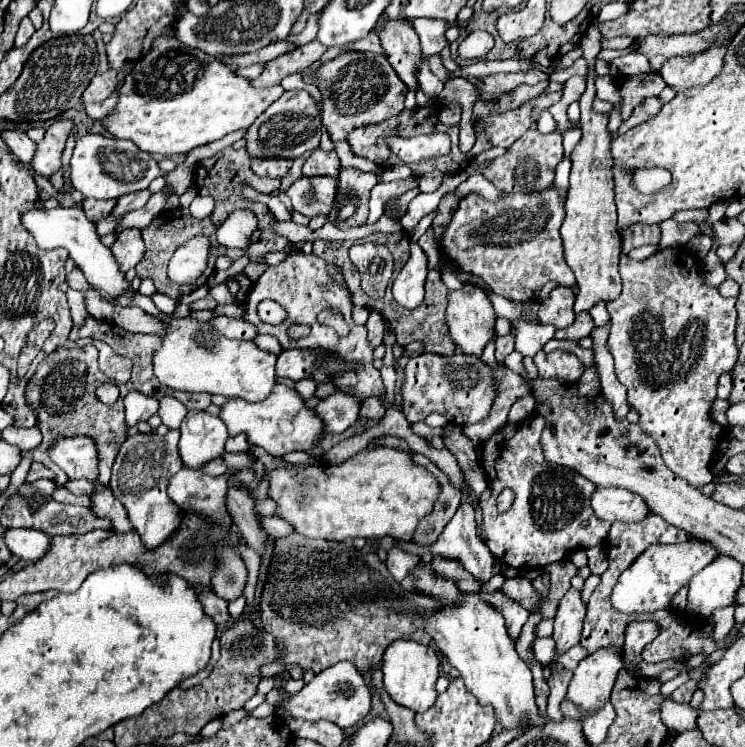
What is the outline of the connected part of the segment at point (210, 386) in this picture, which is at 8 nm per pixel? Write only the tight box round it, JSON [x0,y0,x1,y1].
[152,316,276,402]

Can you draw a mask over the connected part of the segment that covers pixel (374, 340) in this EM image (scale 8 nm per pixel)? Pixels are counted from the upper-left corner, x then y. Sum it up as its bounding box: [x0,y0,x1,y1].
[365,308,384,348]

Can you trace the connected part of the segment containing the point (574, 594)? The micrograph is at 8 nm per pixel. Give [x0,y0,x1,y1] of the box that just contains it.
[554,588,586,654]

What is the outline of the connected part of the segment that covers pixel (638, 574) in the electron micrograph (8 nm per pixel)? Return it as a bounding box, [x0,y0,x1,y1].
[612,538,718,614]

